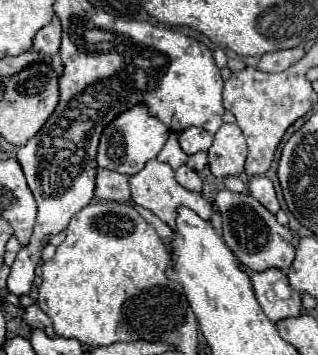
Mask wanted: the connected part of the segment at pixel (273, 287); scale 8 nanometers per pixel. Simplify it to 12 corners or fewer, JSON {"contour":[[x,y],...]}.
{"contour":[[283,270],[253,272],[257,300],[273,324],[301,314],[301,294]]}

